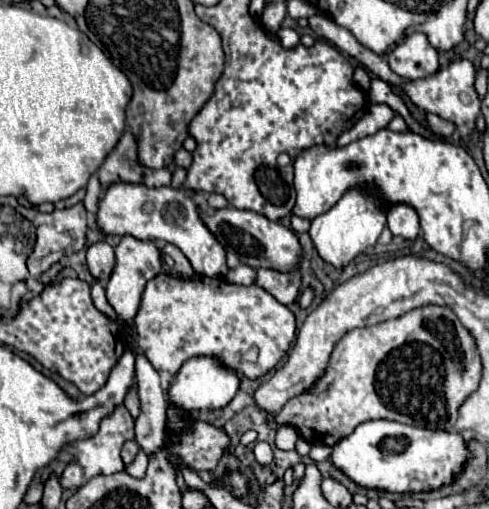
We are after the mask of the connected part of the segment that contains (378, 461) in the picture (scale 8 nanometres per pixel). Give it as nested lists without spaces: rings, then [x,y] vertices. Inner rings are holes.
[[[365,421],[349,437],[331,447],[333,467],[345,473],[363,489],[381,489],[387,493],[433,491],[447,485],[463,469],[469,451],[459,433],[411,427],[397,421]]]

